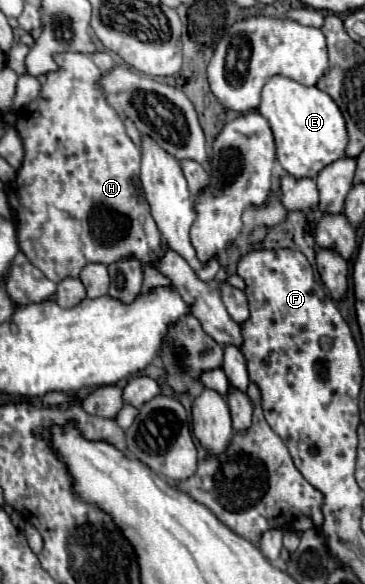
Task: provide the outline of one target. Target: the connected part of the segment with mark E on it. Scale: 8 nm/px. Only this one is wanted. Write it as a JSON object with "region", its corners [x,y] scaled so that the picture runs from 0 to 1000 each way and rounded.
{"region":[[[753,128],[742,132],[715,159],[715,180],[704,187],[742,214],[759,248],[759,272],[770,286],[825,303],[863,303],[896,279],[945,265],[951,217],[923,176],[868,149],[836,149],[803,135]]]}

